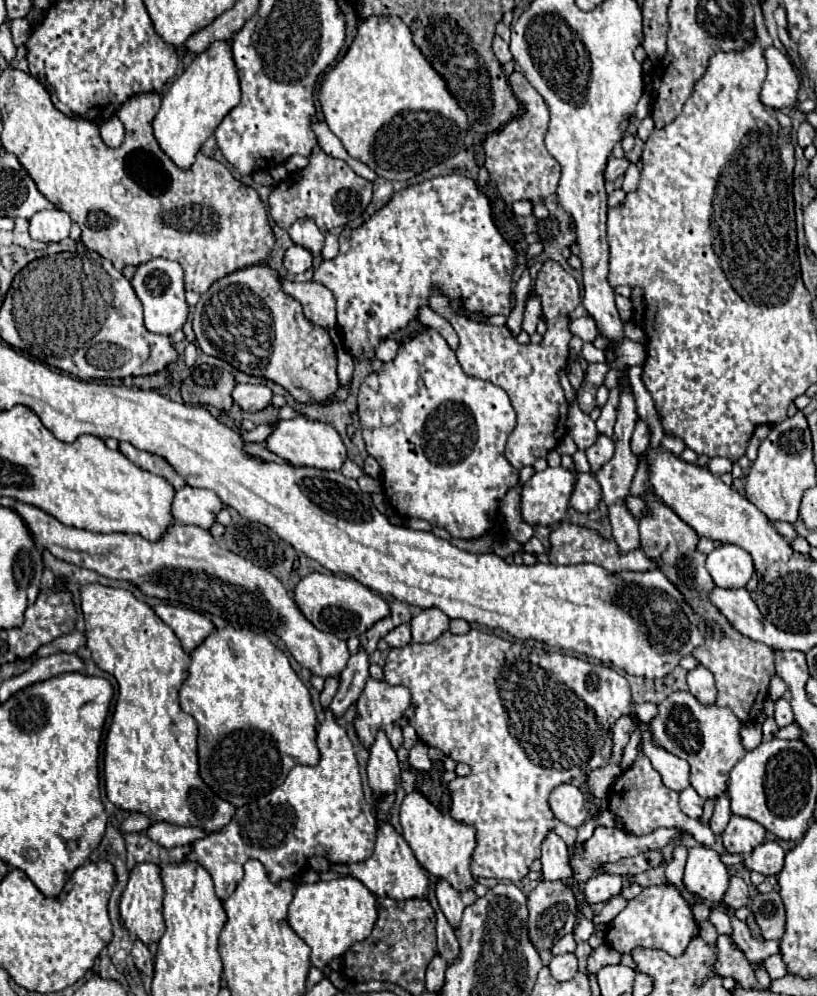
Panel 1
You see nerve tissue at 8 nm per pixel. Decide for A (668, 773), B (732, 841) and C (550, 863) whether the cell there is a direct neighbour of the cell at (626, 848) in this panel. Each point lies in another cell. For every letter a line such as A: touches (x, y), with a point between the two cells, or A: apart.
A: apart
B: apart
C: touches (569, 863)

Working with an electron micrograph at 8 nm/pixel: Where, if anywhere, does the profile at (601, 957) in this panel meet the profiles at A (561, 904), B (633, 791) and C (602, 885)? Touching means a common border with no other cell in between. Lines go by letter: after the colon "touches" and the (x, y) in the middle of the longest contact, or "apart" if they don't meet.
A: apart
B: apart
C: apart

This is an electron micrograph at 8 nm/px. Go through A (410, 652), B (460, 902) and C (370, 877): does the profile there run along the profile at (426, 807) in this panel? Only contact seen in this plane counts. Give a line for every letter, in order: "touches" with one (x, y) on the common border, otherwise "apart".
A: touches (476, 842)
B: touches (455, 887)
C: touches (413, 853)

